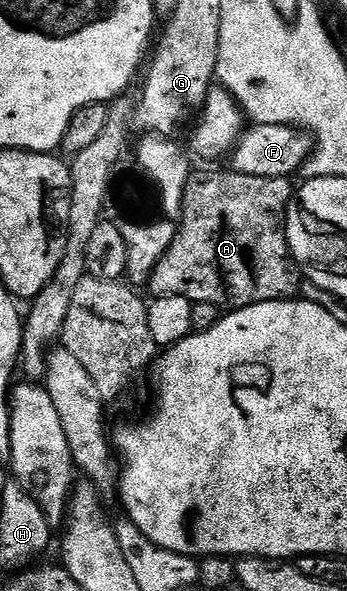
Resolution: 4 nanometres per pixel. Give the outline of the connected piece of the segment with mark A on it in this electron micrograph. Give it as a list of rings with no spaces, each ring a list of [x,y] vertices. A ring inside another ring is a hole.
[[[233,168],[225,169],[191,173],[176,236],[150,274],[148,290],[154,298],[184,296],[192,303],[207,302],[233,312],[265,302],[284,302],[299,293],[304,275],[286,239],[286,207],[295,192],[291,179],[244,176]]]

